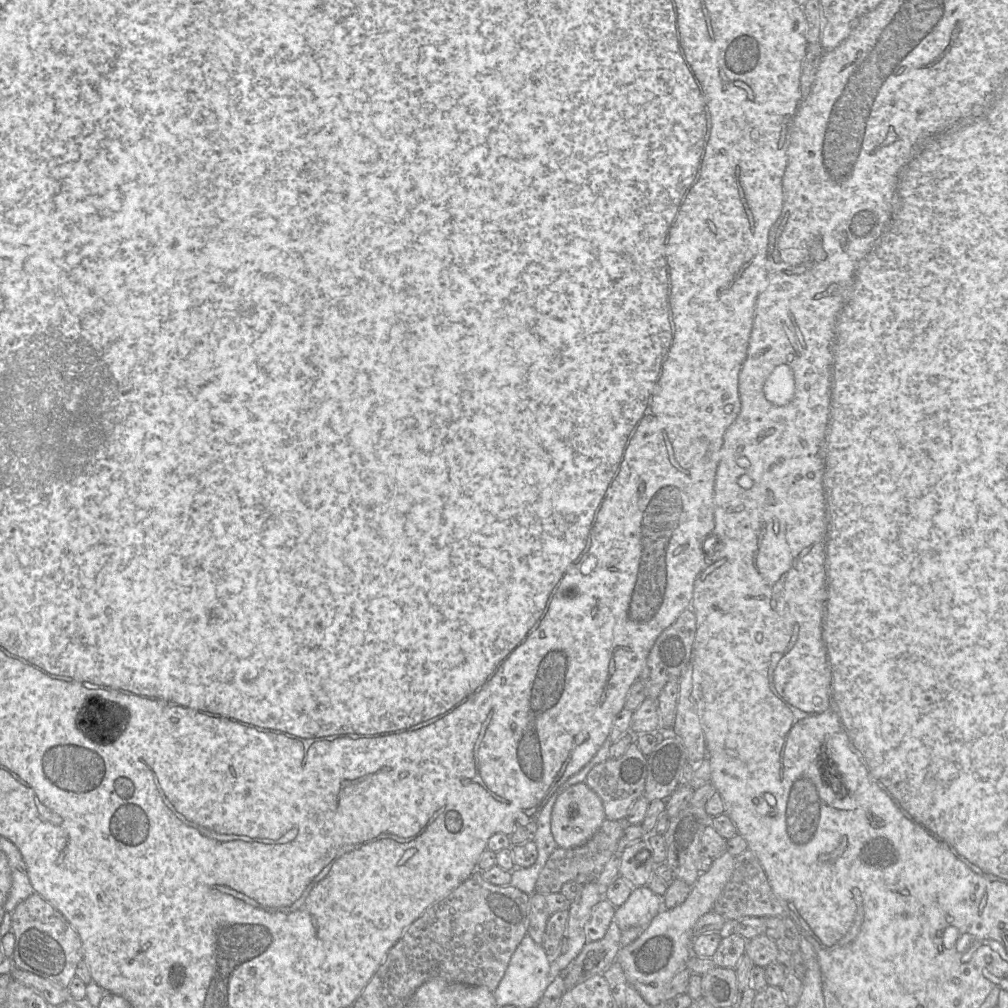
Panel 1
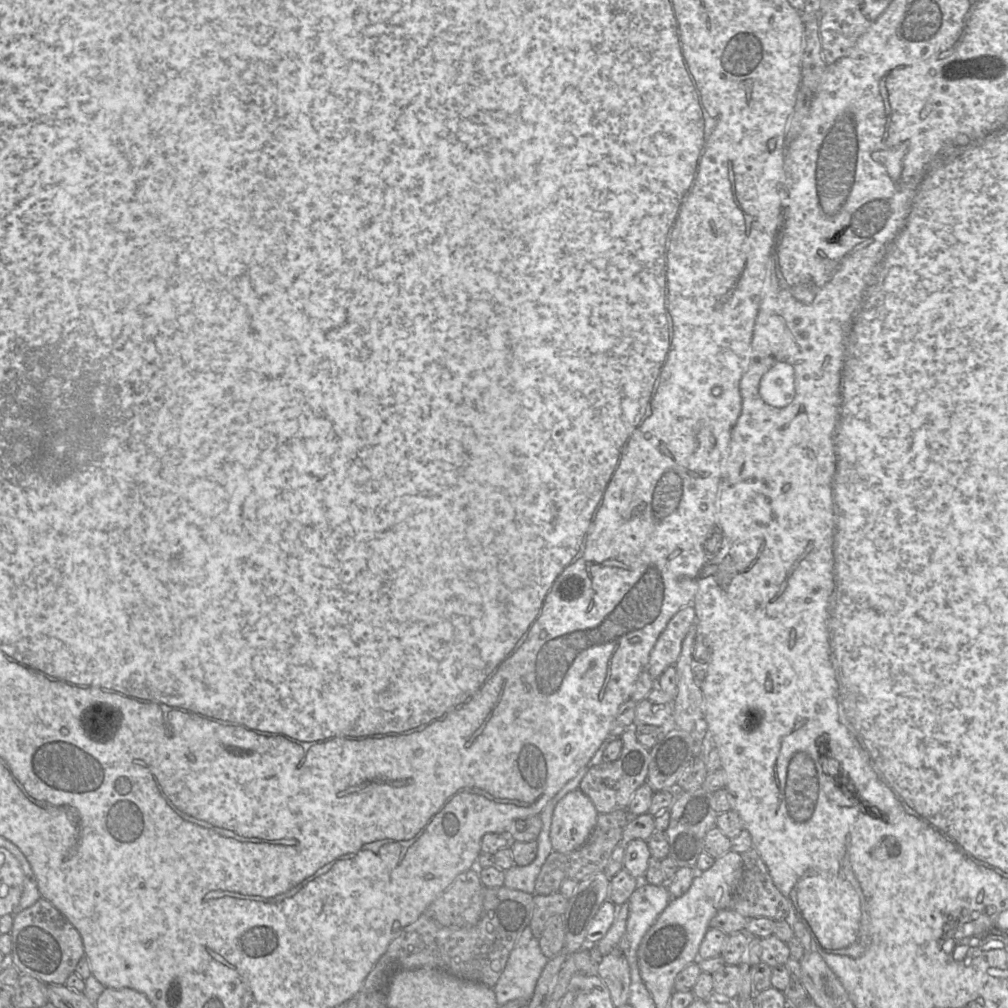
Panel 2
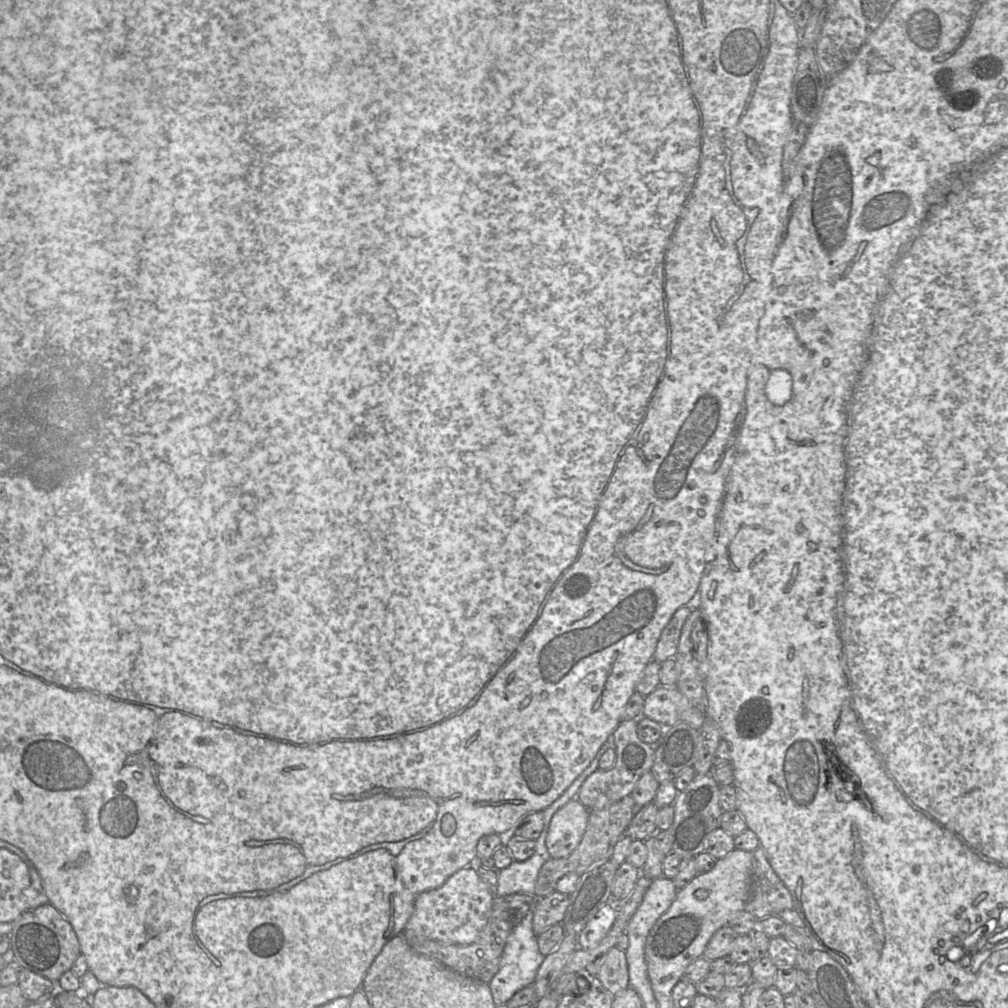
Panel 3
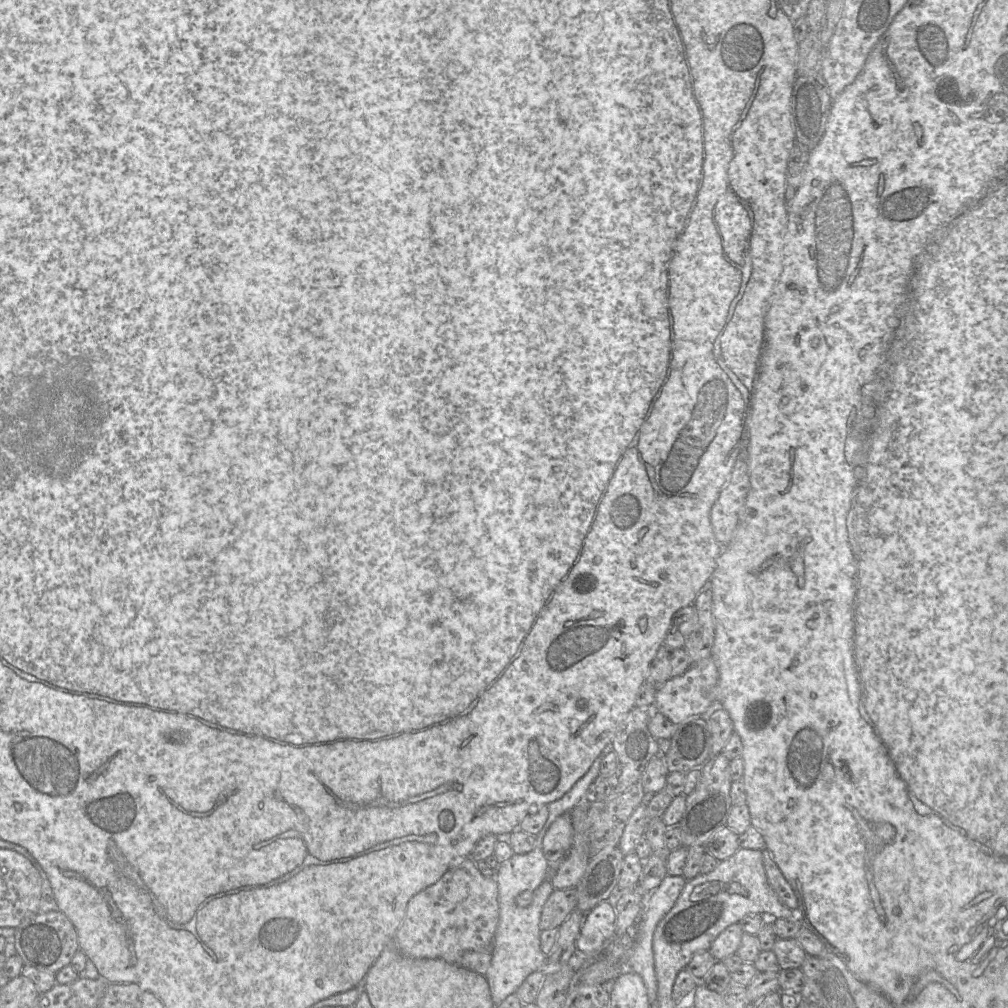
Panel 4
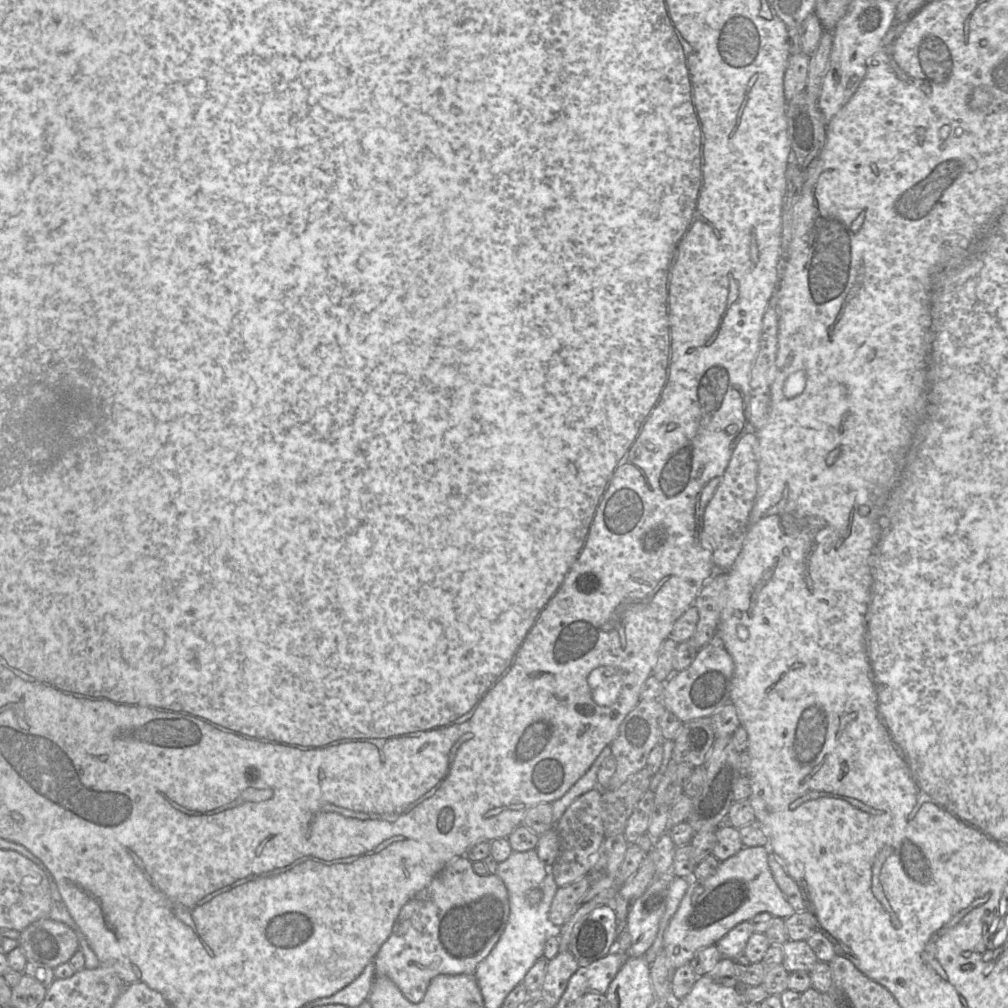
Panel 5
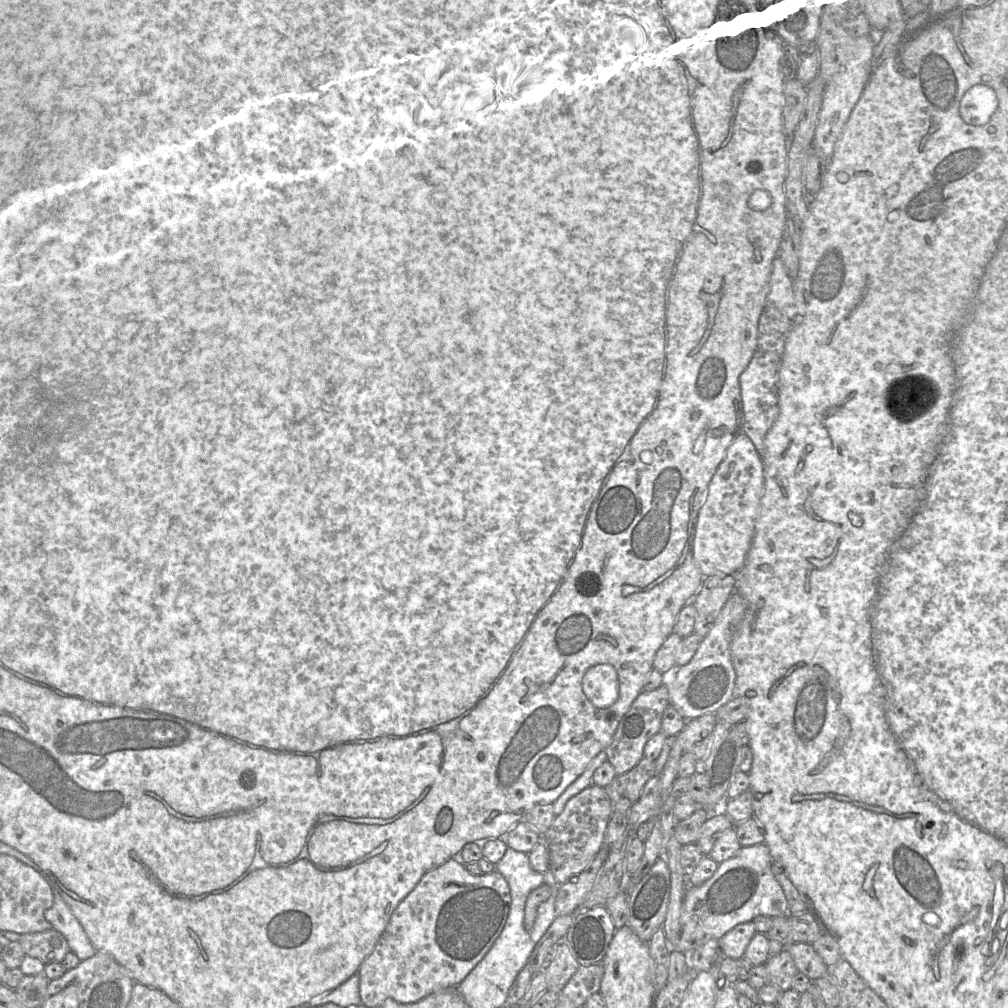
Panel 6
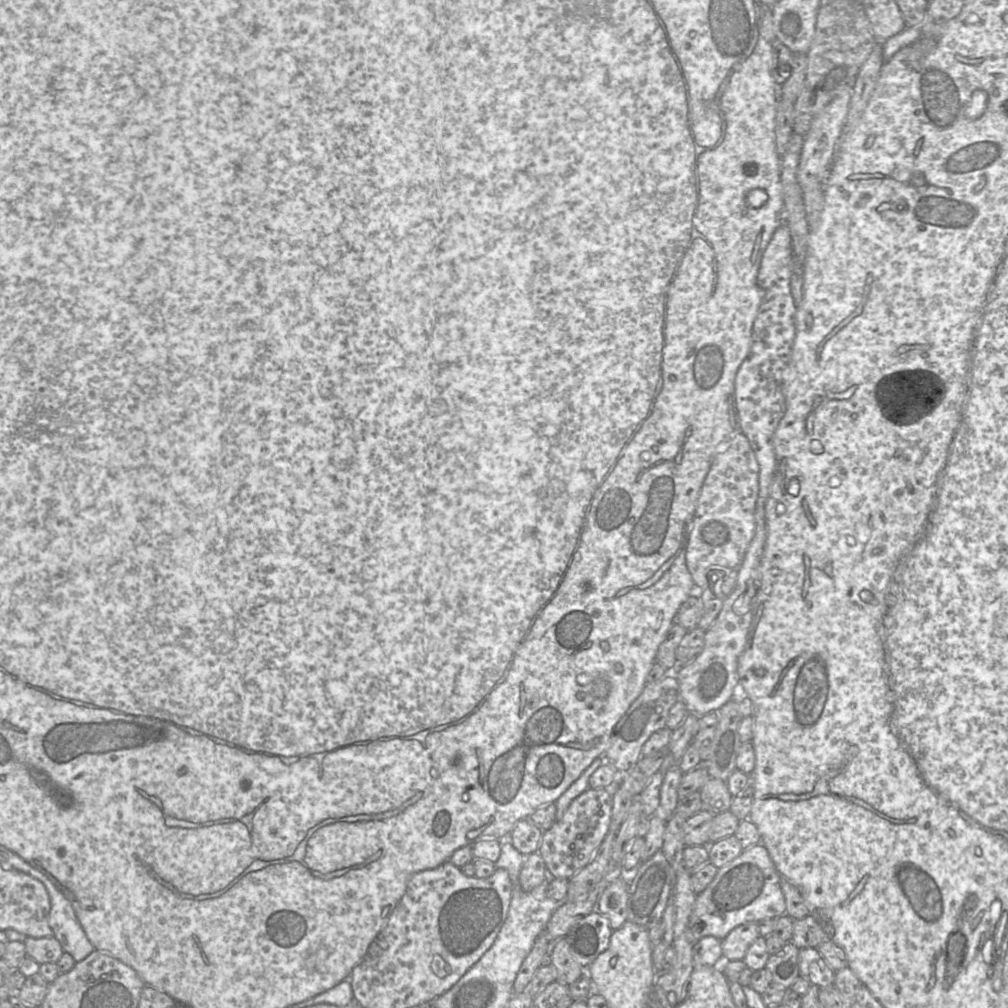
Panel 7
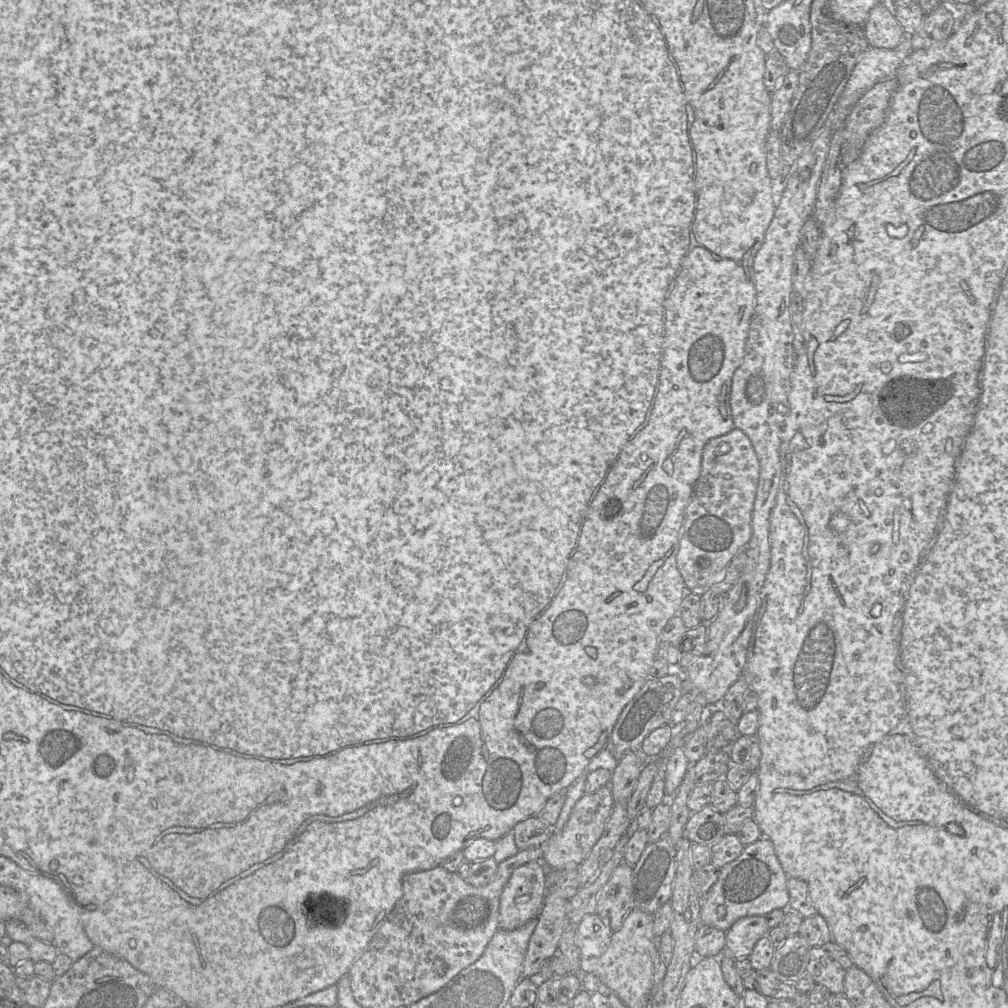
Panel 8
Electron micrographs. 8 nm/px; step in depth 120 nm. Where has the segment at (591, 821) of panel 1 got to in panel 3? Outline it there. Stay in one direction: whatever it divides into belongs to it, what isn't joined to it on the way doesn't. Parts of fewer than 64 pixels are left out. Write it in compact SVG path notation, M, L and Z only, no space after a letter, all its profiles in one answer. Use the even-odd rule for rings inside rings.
M573 798L552 816L546 837L551 858L568 857L579 845L586 830L589 810Z

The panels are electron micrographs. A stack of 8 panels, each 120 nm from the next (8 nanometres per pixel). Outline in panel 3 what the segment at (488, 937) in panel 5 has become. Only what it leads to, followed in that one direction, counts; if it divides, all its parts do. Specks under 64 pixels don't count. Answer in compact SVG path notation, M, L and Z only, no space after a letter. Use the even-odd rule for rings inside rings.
M465 867L458 870L439 888L423 892L417 896L414 911L403 931L407 943L411 947L429 940L455 945L474 943L489 921L494 897L494 887L485 883L474 868Z

